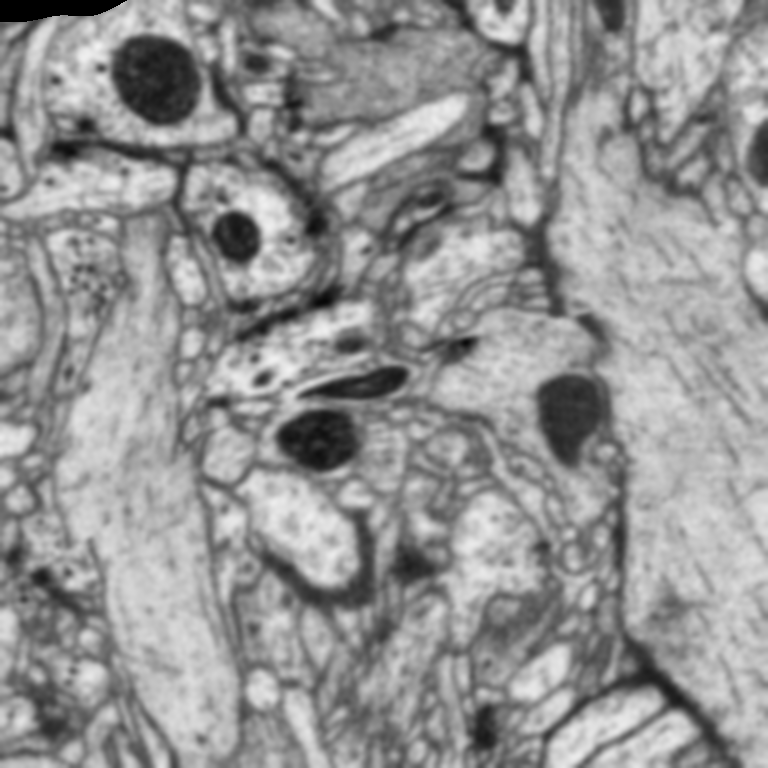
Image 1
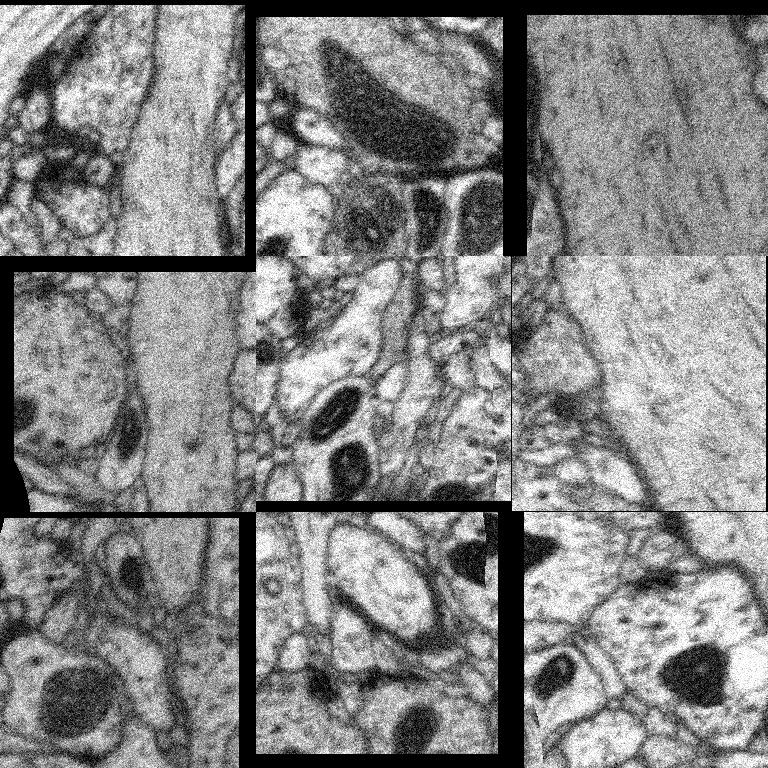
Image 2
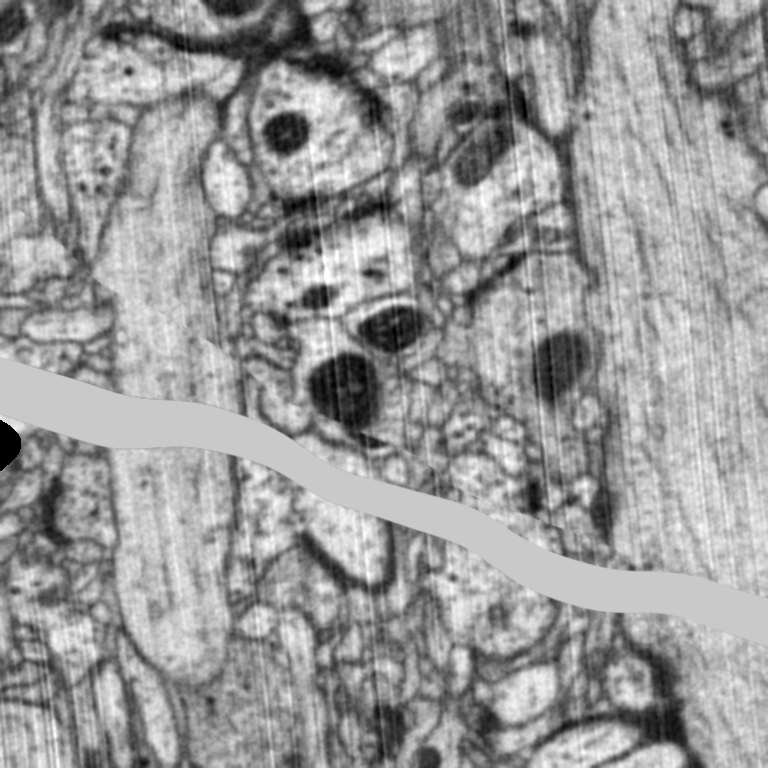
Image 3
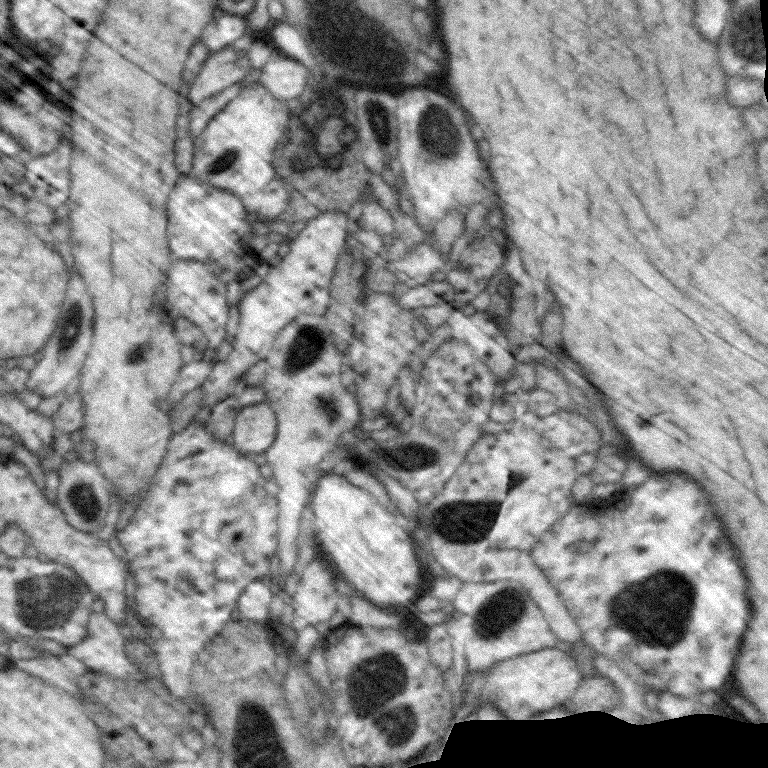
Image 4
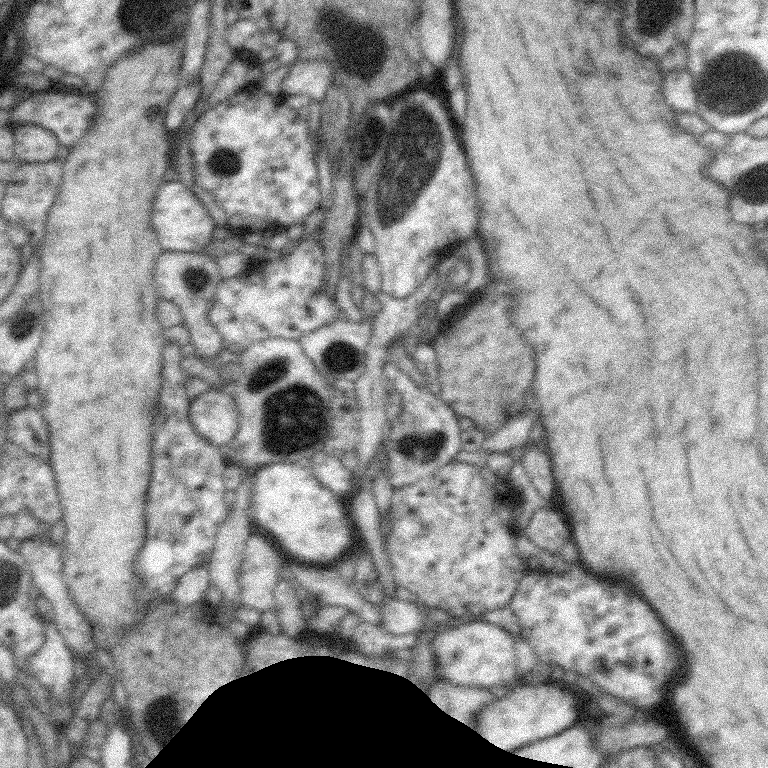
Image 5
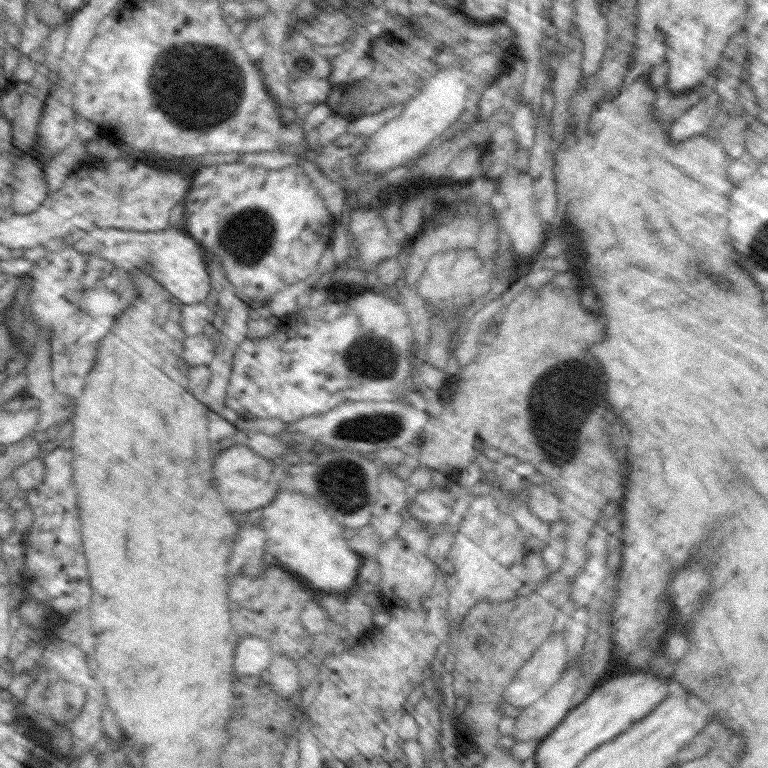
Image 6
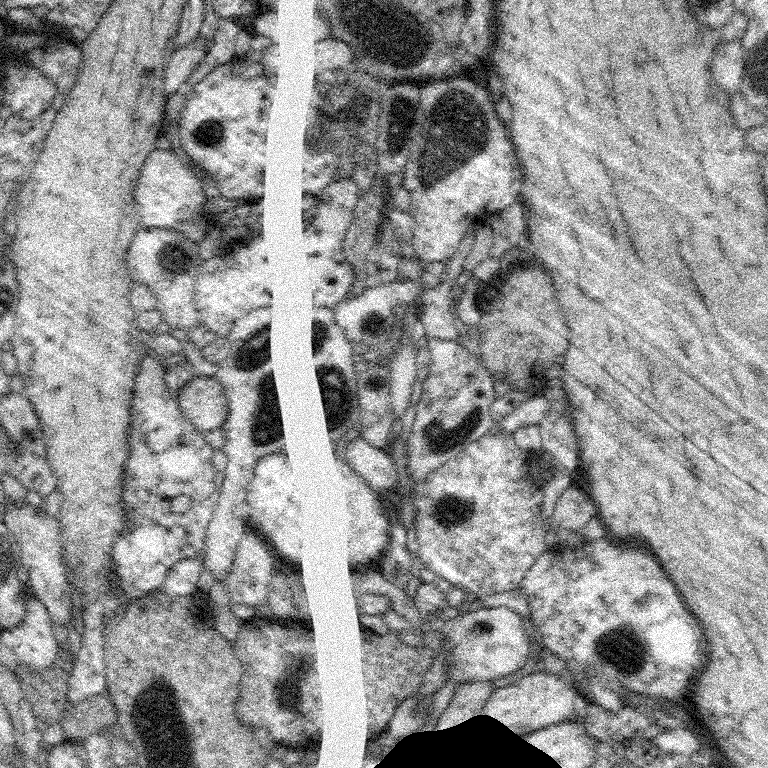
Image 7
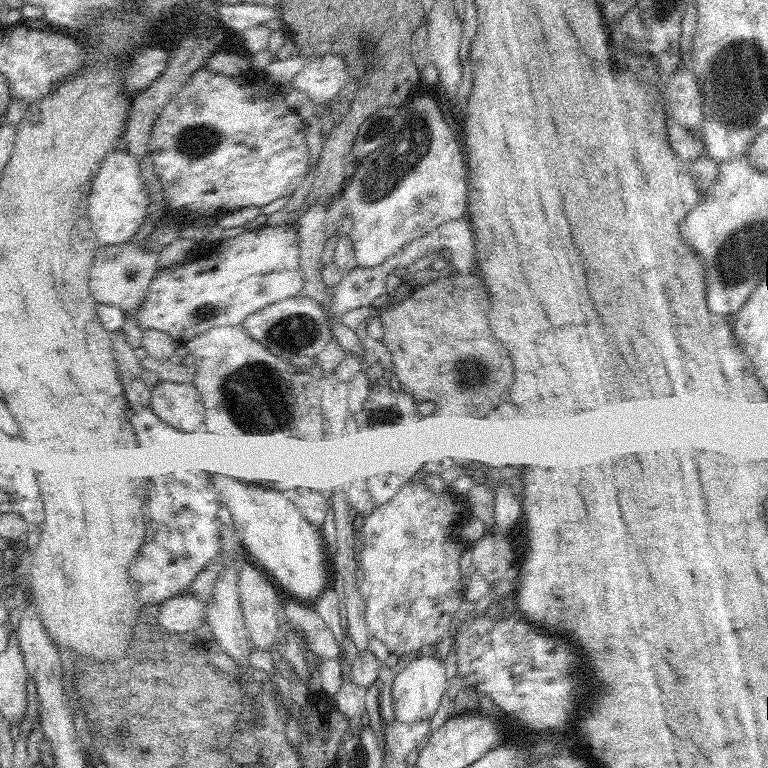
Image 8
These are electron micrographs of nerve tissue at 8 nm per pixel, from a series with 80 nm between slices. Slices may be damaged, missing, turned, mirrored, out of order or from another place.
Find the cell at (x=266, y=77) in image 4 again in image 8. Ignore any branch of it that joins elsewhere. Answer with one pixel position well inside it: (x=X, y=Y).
(x=325, y=78)

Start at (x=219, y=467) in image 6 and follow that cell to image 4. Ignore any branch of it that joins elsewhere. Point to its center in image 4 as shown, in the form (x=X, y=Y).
(x=254, y=432)

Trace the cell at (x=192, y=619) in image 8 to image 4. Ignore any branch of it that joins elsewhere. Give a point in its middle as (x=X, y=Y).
(x=253, y=607)

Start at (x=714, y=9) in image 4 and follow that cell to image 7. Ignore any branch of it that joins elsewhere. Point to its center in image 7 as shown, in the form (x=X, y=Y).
(x=728, y=69)

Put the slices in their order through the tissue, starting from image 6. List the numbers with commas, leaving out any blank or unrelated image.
6, 1, 3, 8, 5, 7, 2, 4

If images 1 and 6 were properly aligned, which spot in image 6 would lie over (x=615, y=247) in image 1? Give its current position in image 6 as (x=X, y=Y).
(x=626, y=194)

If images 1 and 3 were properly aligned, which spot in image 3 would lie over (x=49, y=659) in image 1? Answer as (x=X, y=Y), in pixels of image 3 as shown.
(x=42, y=617)

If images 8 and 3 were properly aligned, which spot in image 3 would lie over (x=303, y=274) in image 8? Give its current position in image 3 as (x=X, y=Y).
(x=407, y=262)

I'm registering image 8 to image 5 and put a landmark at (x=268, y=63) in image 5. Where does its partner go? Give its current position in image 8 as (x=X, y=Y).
(x=272, y=55)

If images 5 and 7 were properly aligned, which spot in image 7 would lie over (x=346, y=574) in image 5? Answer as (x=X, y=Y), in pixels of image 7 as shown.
(x=378, y=567)

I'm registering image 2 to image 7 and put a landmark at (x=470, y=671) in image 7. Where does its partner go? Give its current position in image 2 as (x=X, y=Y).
(x=555, y=711)

